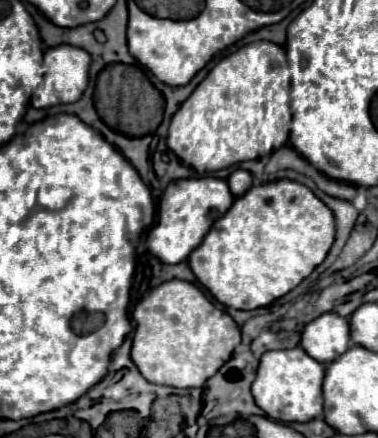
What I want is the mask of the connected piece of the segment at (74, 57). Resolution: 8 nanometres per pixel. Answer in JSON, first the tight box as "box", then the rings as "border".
{"box":[31,44,91,108],"border":[[[61,44],[61,46],[49,48],[45,52],[45,58],[43,58],[43,66],[47,68],[45,80],[33,92],[31,104],[35,108],[49,108],[49,106],[57,106],[57,104],[77,102],[81,98],[83,90],[87,88],[87,70],[89,70],[89,64],[91,64],[91,56],[83,48],[69,46],[69,44]]]}

